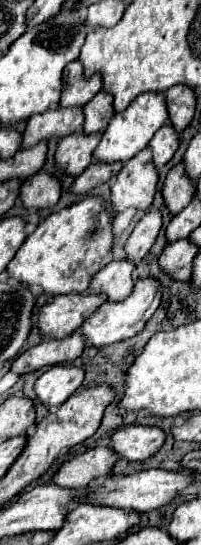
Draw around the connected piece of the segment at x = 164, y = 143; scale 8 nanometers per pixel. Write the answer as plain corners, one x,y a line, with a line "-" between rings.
165,124
161,130
155,132
155,136
149,142
149,148
153,154
155,166
161,168
171,160
171,156
179,148
179,134
169,124

